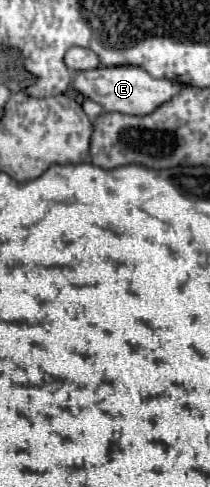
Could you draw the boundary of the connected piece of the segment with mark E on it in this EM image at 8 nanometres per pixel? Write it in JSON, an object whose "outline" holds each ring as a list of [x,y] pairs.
{"outline":[[[99,66],[95,70],[77,72],[73,78],[73,86],[85,98],[99,102],[107,112],[121,112],[133,116],[151,114],[153,110],[157,110],[157,106],[169,102],[183,88],[183,84],[173,80],[157,80],[147,70],[141,70],[139,66],[113,66],[113,68]]]}

